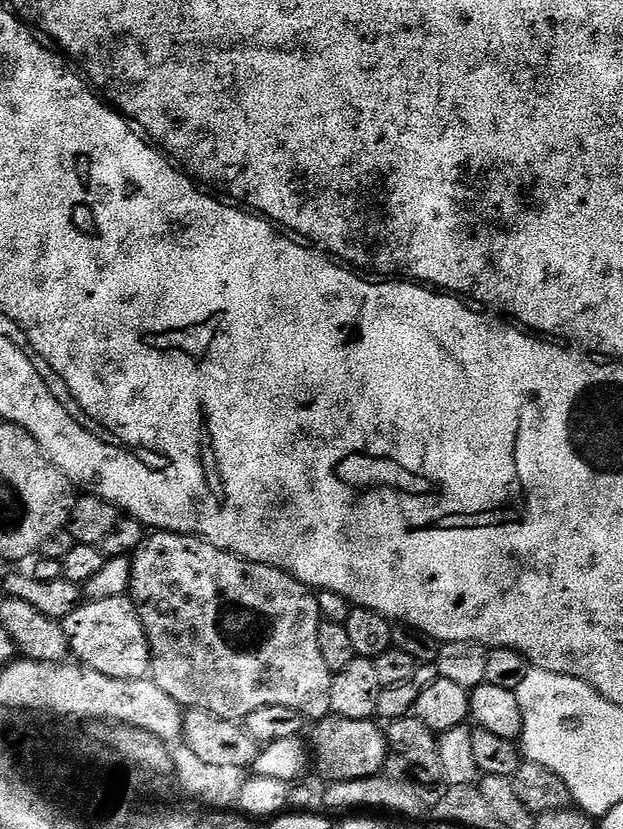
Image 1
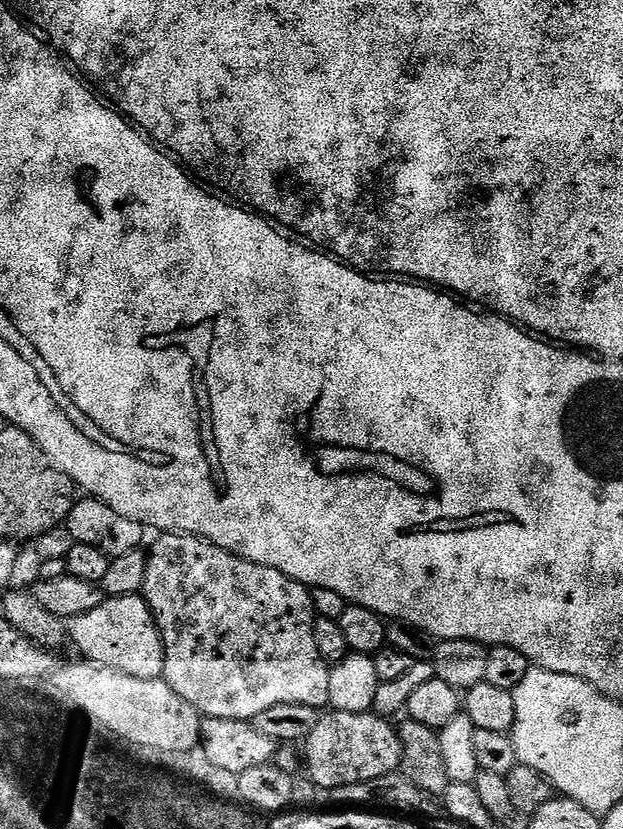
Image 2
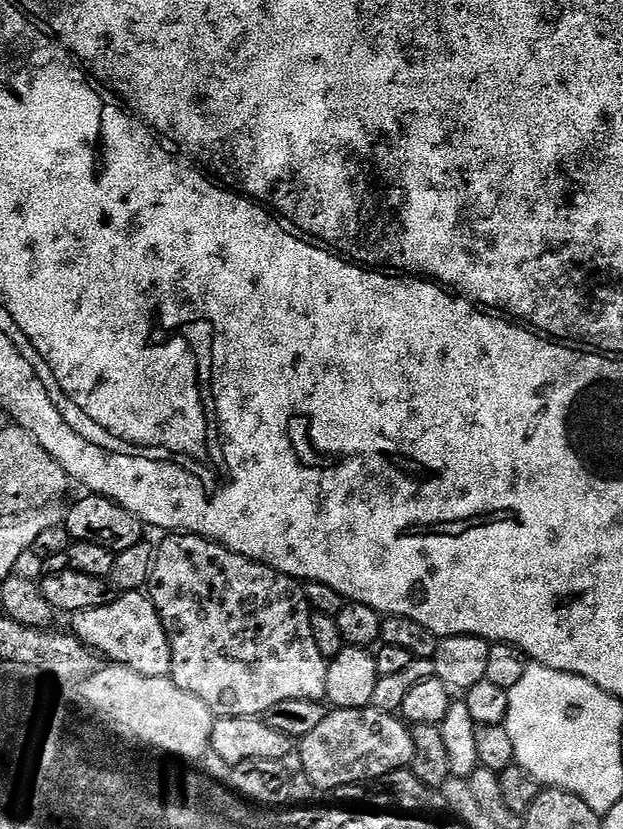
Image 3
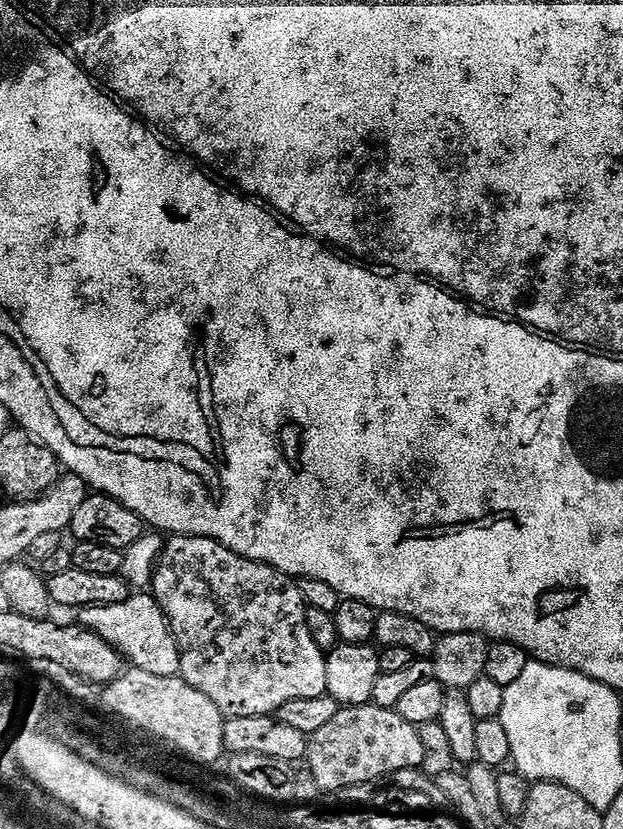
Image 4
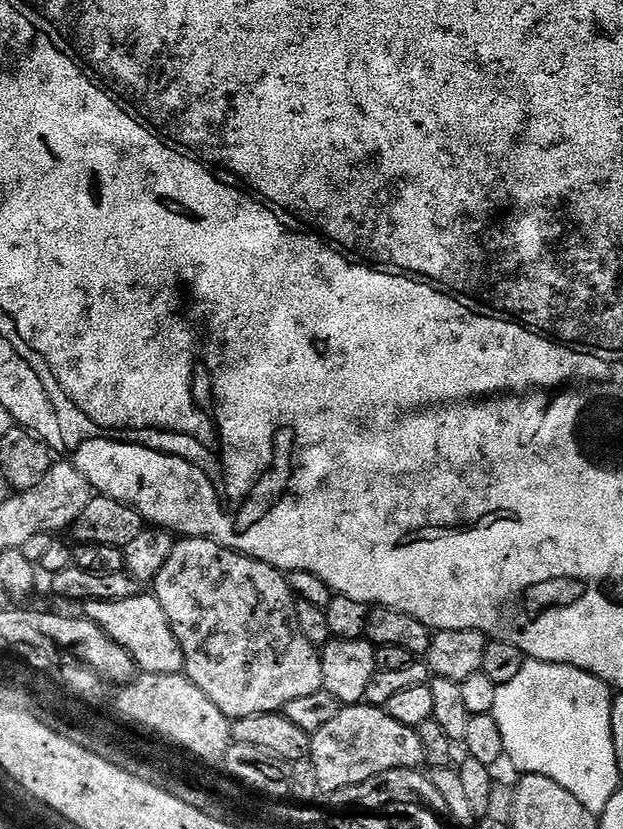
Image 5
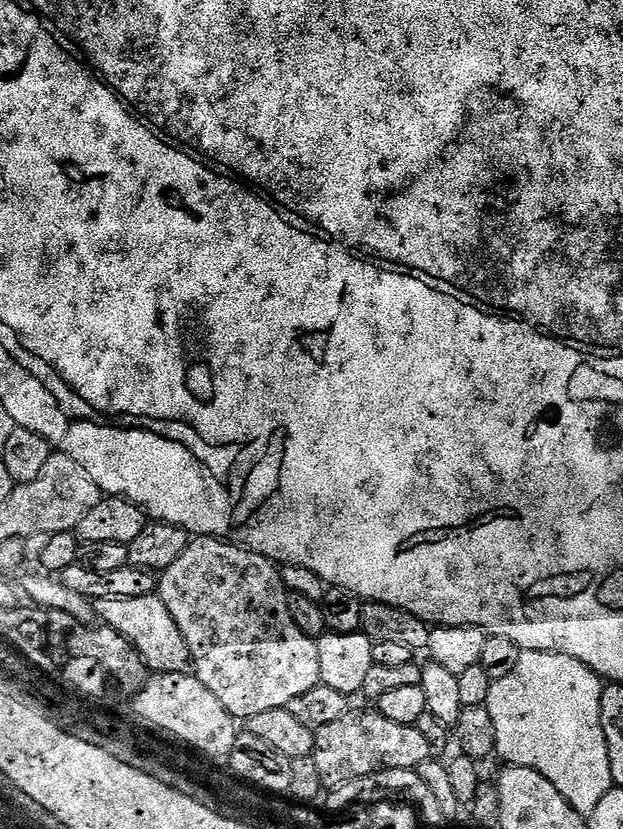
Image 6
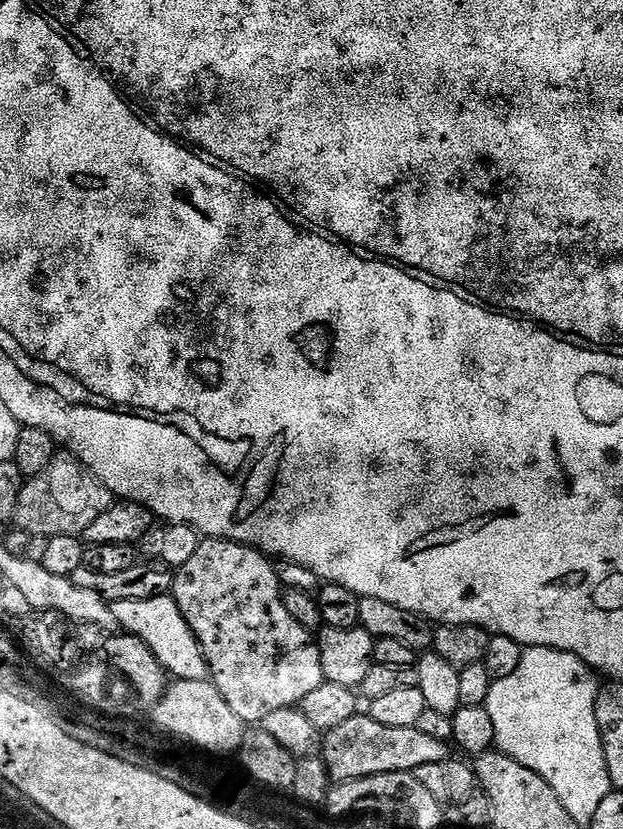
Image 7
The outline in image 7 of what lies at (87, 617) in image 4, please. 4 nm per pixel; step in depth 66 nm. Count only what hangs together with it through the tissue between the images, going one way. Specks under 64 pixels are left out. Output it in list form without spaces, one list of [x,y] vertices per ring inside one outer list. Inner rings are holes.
[[[171,595],[142,598],[138,602],[111,602],[111,605],[121,629],[127,635],[142,638],[142,642],[154,650],[154,658],[162,662],[165,672],[178,680],[209,679],[208,663],[202,654],[202,646],[194,630],[190,630],[186,618],[182,618],[182,610],[178,610],[178,602]]]

